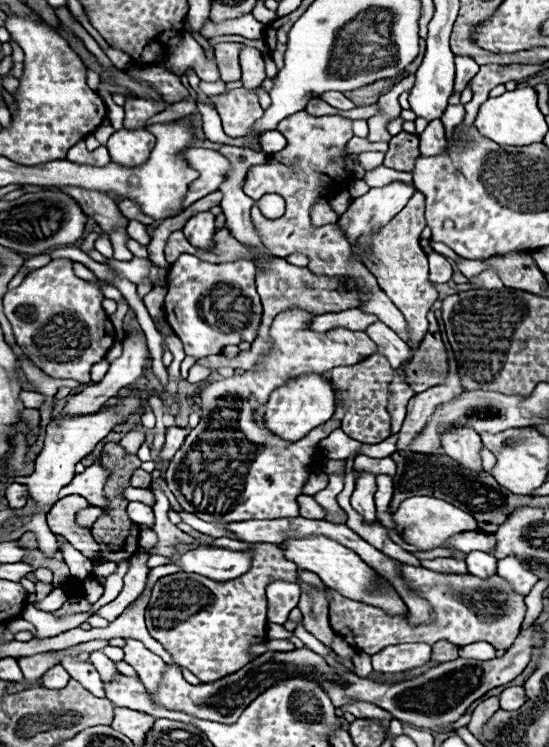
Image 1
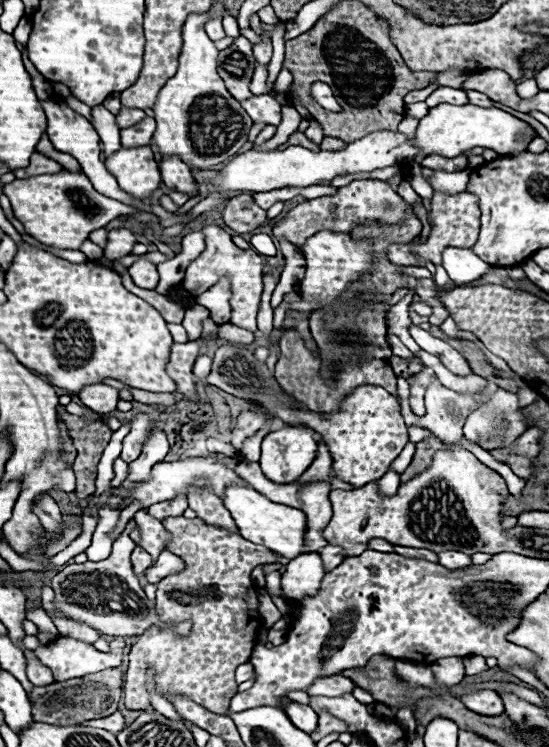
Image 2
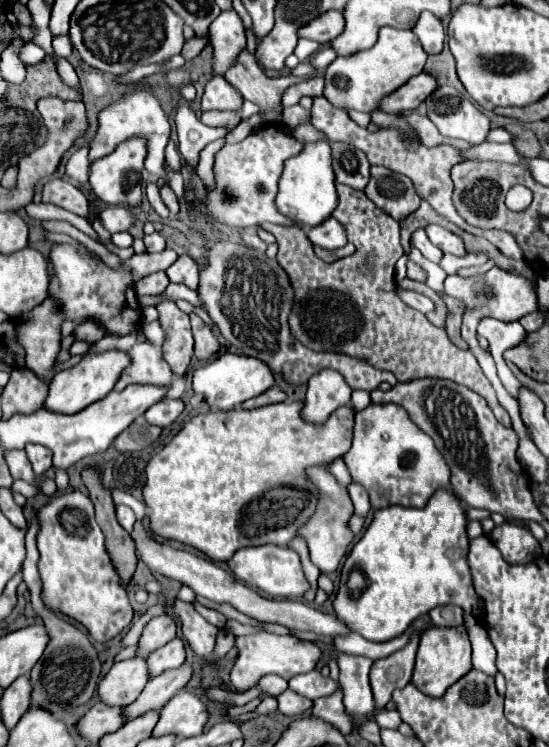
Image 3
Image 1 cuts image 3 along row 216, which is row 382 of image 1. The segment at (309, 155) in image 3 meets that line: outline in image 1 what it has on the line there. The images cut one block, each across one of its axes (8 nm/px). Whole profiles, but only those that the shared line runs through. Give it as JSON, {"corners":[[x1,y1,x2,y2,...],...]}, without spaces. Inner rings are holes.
{"corners":[[304,374,276,388,270,394,266,402,264,420,266,420,266,428,272,430,276,436,288,442,296,442,302,436,306,436,310,430,328,422,334,414,334,408,336,408,336,398,334,398,330,382,322,374]]}

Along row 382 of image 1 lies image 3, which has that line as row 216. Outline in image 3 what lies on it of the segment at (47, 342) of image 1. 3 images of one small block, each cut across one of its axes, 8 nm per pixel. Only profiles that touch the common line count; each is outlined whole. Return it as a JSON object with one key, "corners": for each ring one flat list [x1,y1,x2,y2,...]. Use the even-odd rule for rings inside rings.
{"corners":[[48,182,44,186,42,202,56,204,60,208,66,208,66,210,78,214,78,216,88,218,86,196,80,190,76,190,76,186,72,186,70,182]]}

